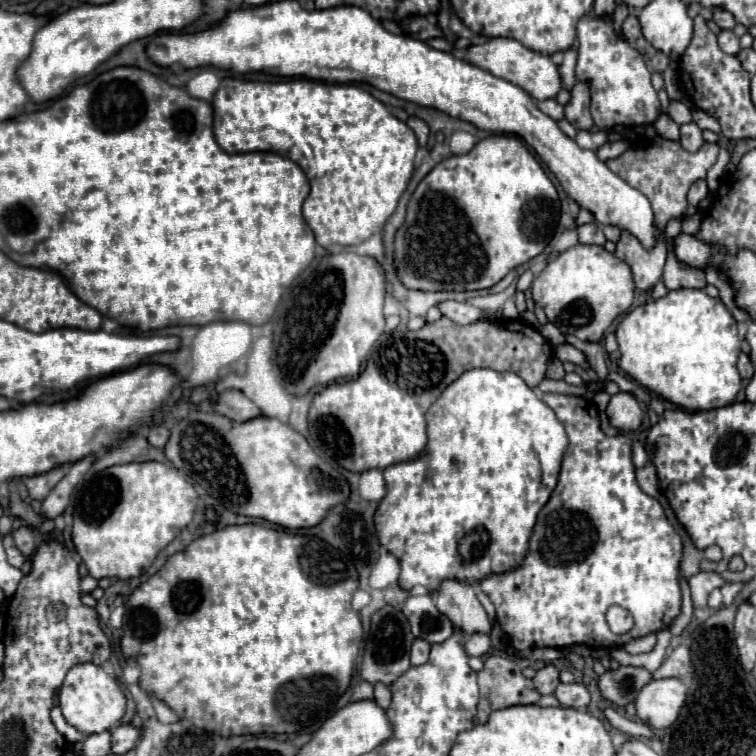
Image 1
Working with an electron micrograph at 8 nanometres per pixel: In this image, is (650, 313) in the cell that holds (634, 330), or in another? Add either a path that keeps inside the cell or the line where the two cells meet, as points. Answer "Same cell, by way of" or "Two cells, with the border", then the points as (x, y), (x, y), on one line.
Same cell, by way of (637, 337)

